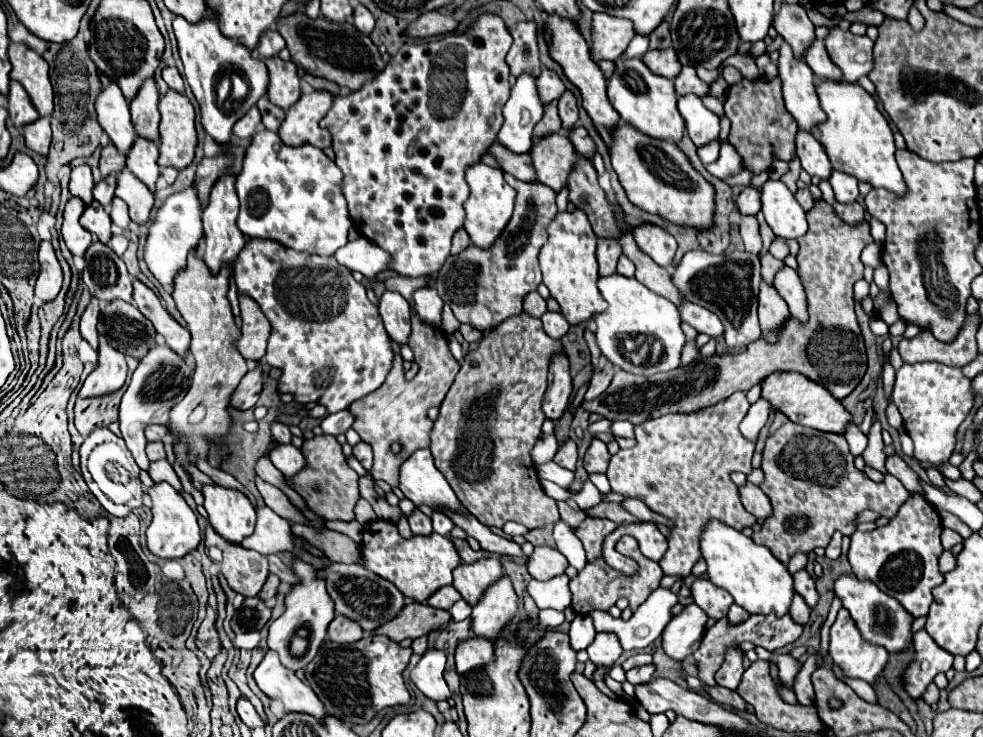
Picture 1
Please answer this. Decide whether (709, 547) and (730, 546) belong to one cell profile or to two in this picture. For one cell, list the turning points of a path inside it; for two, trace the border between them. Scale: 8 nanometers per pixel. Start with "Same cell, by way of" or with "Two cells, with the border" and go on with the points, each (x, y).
Same cell, by way of (719, 547)

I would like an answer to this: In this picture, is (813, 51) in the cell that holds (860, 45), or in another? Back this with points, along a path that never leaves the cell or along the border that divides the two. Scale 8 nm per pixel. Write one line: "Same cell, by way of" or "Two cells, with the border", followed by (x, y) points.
Two cells, with the border (825, 42), (825, 47), (828, 51), (830, 60), (834, 62), (834, 64), (842, 71), (843, 81)

